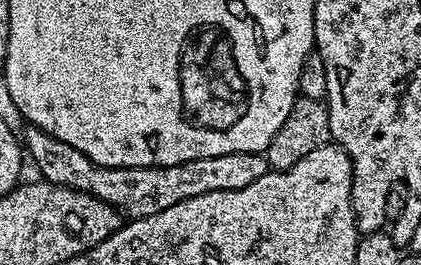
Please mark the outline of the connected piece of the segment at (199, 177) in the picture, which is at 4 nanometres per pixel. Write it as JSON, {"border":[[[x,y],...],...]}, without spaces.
{"border":[[[34,127],[22,130],[21,141],[26,156],[31,156],[32,163],[39,168],[38,176],[42,180],[80,189],[109,203],[127,219],[157,215],[185,199],[193,199],[193,195],[205,195],[209,191],[237,191],[237,187],[249,187],[253,179],[261,179],[261,175],[269,172],[263,153],[213,155],[169,167],[101,167],[81,155],[77,147],[69,147],[69,143],[61,143],[61,139]]]}

